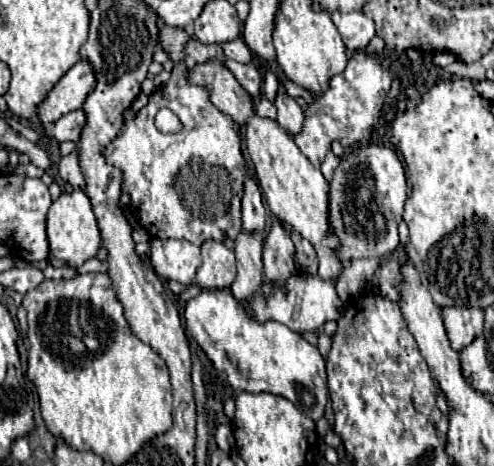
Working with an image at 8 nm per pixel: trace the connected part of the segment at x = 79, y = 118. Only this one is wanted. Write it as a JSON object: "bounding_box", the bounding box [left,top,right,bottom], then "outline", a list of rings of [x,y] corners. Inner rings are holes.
{"bounding_box":[47,111,85,143],"outline":[[[73,111],[73,113],[67,113],[63,115],[55,125],[53,129],[47,133],[47,137],[53,141],[53,143],[63,143],[63,141],[77,141],[77,137],[81,135],[81,129],[85,125],[85,115],[83,111]]]}

